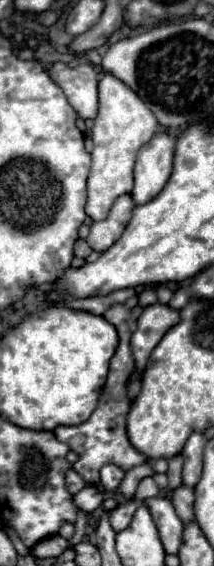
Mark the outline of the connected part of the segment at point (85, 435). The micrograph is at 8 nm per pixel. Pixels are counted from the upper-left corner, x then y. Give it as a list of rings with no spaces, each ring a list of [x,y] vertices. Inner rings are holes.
[[[113,305],[105,311],[103,315],[109,323],[115,325],[117,333],[119,333],[119,345],[117,345],[117,351],[109,363],[109,375],[107,375],[107,383],[103,387],[103,393],[99,397],[99,405],[97,409],[93,411],[93,415],[81,423],[81,425],[75,425],[75,427],[57,427],[55,429],[55,435],[57,439],[61,439],[63,443],[67,443],[71,447],[71,451],[75,451],[79,455],[77,463],[73,463],[73,469],[91,485],[97,485],[99,483],[99,469],[107,463],[113,463],[117,467],[121,467],[123,471],[129,471],[131,467],[137,467],[141,465],[143,461],[147,461],[145,455],[141,455],[131,443],[129,443],[129,437],[127,437],[127,431],[125,431],[125,417],[129,413],[129,401],[127,401],[127,379],[129,375],[133,373],[135,369],[135,363],[133,363],[133,357],[131,357],[131,347],[129,347],[129,339],[135,331],[135,321],[131,321],[129,317],[129,311],[123,307],[123,305]]]

